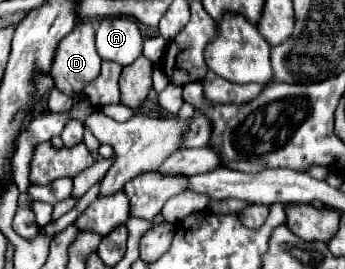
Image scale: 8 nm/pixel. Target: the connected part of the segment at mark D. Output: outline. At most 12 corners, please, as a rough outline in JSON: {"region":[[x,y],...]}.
{"region":[[94,24],[76,28],[56,48],[54,86],[70,96],[98,76]]}

